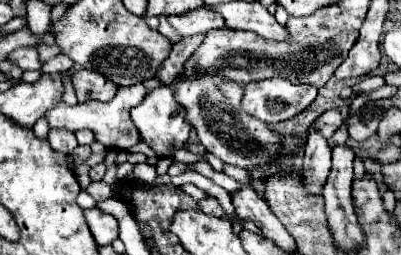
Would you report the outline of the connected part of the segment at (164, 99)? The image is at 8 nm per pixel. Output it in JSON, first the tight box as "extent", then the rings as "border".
{"extent":[130,86,192,158],"border":[[[162,86],[162,88],[152,90],[142,104],[132,108],[130,114],[132,114],[132,122],[140,130],[142,140],[152,148],[152,152],[158,158],[168,158],[168,156],[174,154],[174,150],[184,148],[184,144],[186,144],[186,140],[192,132],[190,124],[182,116],[182,106],[174,100],[174,96],[170,92],[170,86]]]}

